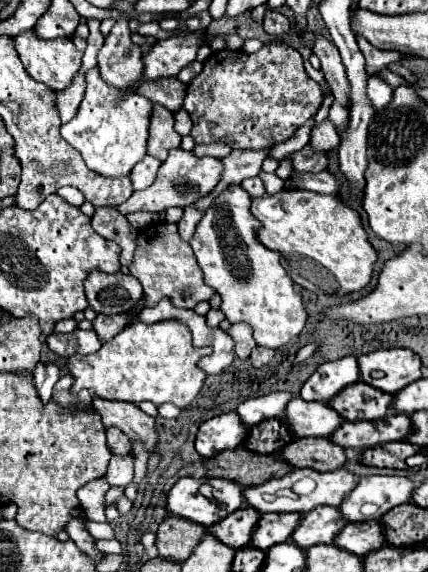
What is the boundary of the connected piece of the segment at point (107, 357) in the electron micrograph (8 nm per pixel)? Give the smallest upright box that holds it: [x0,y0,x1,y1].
[66,321,210,409]

